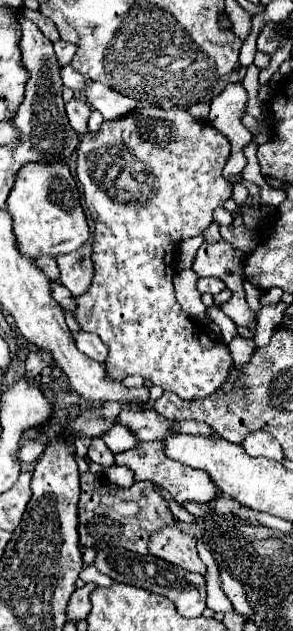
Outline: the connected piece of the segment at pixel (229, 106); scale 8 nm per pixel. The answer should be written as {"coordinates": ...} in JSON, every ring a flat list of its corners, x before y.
{"coordinates":[[243,83,227,85,225,91,211,101,209,123,231,141,231,159,227,161,223,169,223,177,229,183,231,183,231,177,241,173,247,163,243,155,243,147,251,141,251,133,241,123,247,109,247,101,249,97]]}

